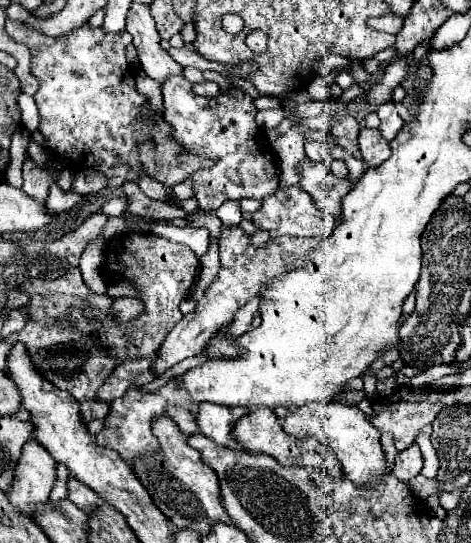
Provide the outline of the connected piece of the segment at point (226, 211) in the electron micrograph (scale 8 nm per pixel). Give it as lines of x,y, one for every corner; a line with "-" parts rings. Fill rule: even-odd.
226,200
214,214
222,220
224,226
238,226
240,220
242,220
240,206
238,206
238,202
234,202
234,200

